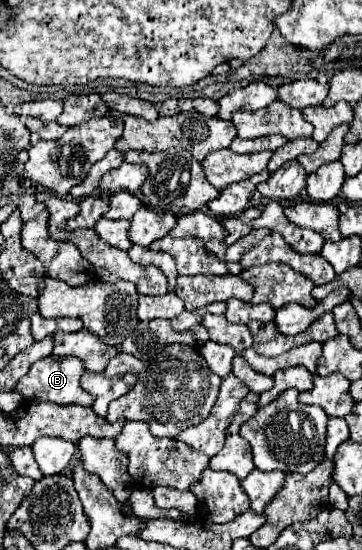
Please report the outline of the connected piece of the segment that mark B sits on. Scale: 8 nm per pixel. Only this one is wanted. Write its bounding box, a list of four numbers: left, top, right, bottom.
[17,355,93,407]

